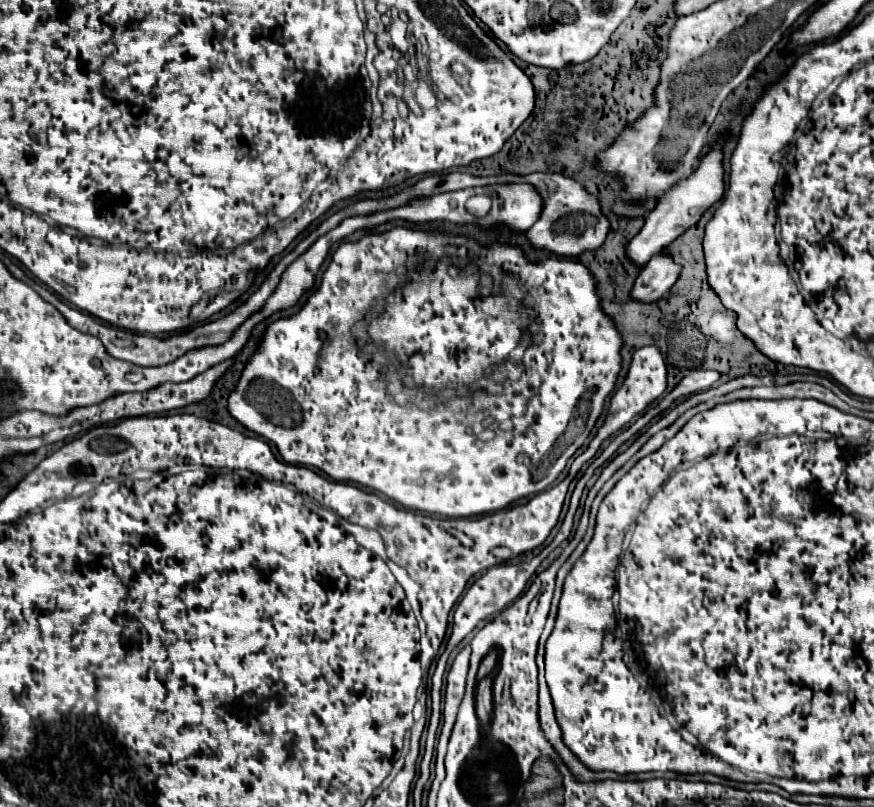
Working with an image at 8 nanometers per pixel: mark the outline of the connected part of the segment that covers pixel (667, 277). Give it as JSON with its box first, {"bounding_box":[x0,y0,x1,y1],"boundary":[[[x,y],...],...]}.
{"bounding_box":[632,251,682,303],"boundary":[[[668,251],[656,253],[640,271],[632,289],[632,297],[644,303],[658,301],[680,279],[680,271],[682,265],[674,263],[674,257]]]}

